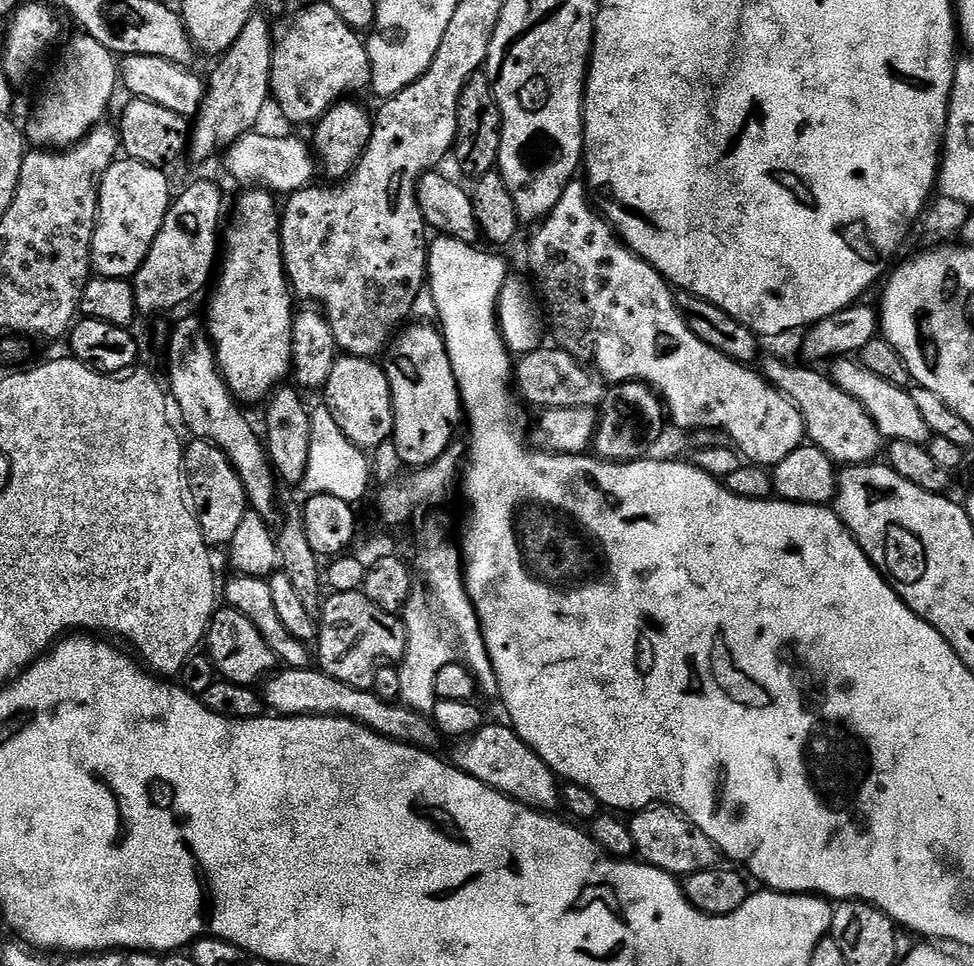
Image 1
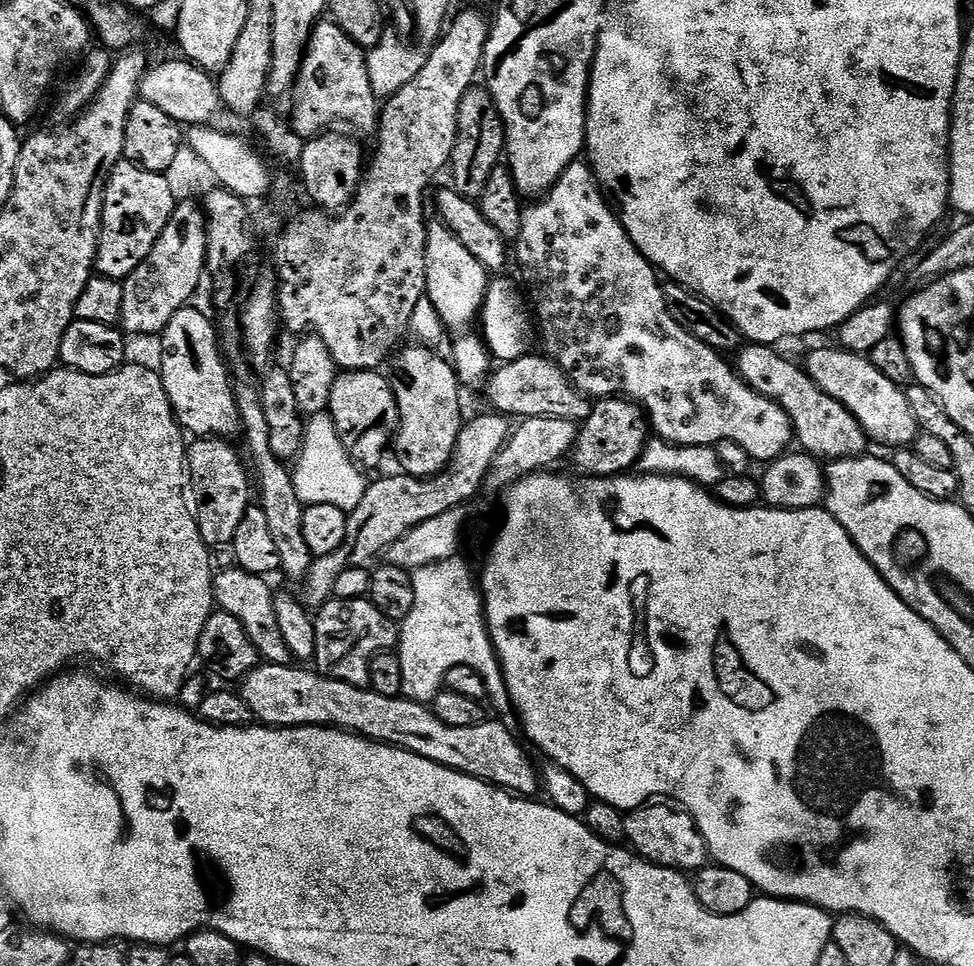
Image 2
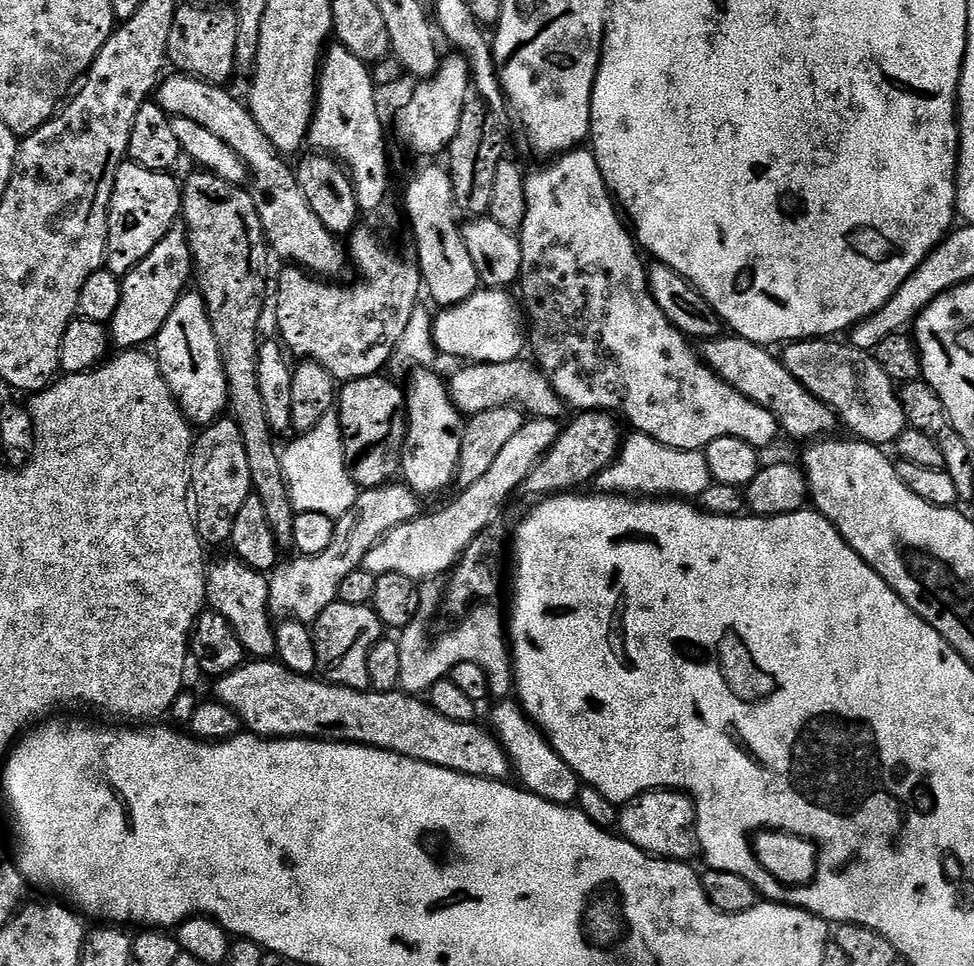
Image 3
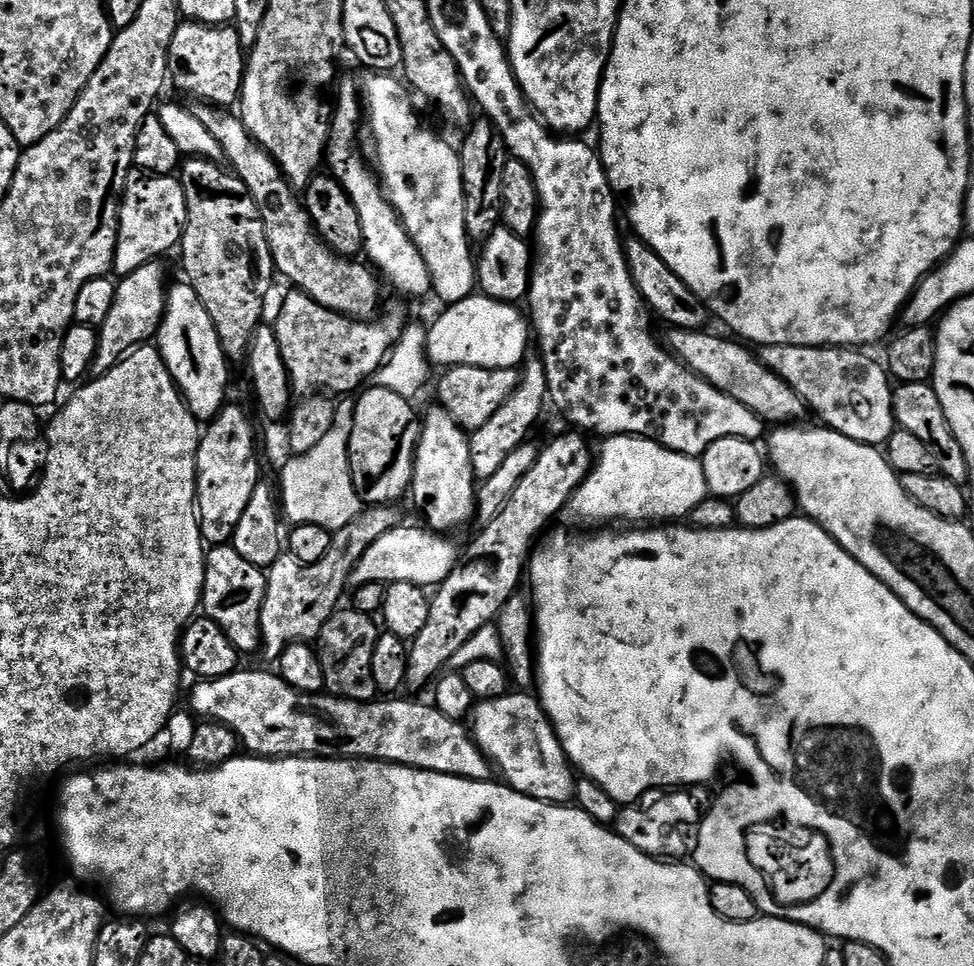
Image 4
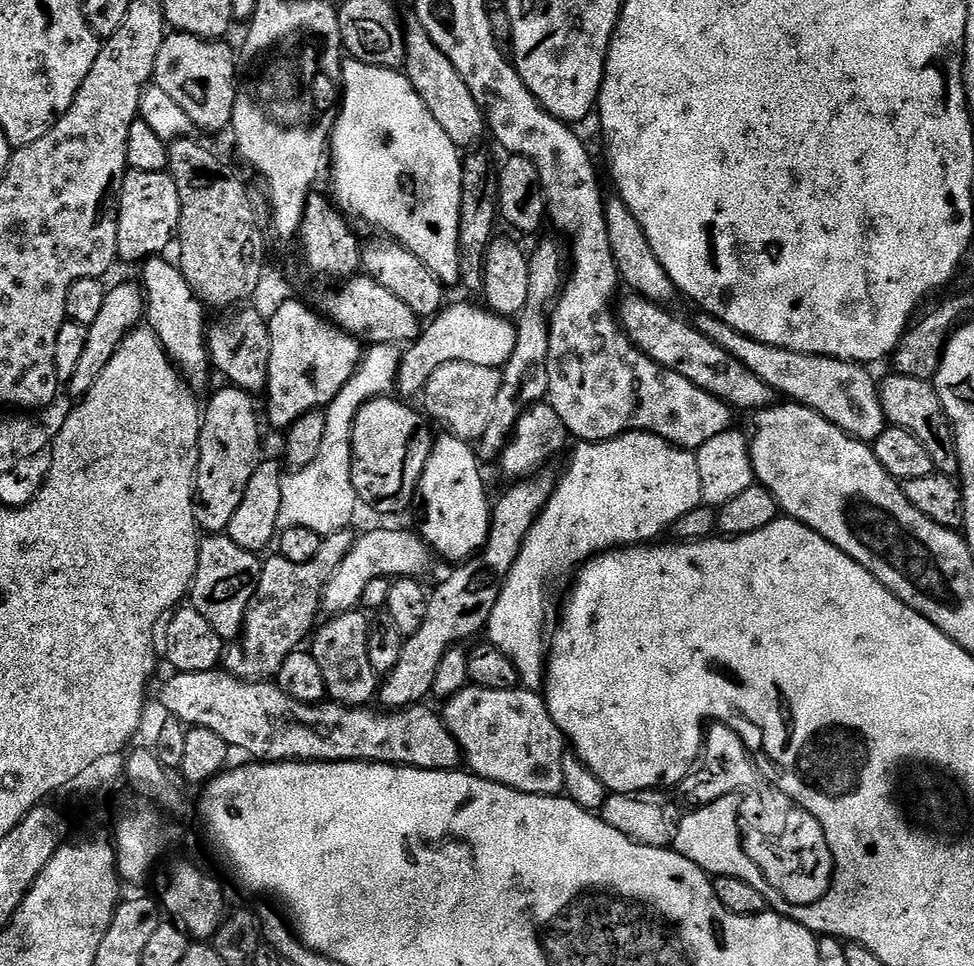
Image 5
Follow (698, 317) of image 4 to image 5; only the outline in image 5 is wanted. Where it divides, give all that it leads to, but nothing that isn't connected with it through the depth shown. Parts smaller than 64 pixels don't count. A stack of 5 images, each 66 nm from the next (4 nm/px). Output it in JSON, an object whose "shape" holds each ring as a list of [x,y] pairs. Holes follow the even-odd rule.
{"shape":[[[619,198],[609,199],[604,205],[606,218],[606,234],[610,238],[610,254],[614,254],[614,266],[618,270],[623,287],[637,296],[645,296],[653,304],[671,305],[671,300],[678,296],[674,282],[666,274],[666,266],[658,262],[654,249],[650,247],[650,238],[646,238],[646,230],[638,223],[638,218]]]}

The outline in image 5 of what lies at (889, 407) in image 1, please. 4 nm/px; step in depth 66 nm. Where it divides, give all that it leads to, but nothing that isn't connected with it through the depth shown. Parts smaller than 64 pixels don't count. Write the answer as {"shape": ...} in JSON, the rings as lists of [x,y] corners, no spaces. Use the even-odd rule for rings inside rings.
{"shape":[[[701,311],[699,315],[700,317],[694,320],[696,329],[706,338],[710,338],[710,342],[722,346],[726,354],[734,354],[734,358],[738,358],[738,362],[742,362],[746,370],[758,374],[758,378],[762,378],[762,382],[766,382],[766,386],[770,386],[773,393],[780,395],[781,392],[784,395],[781,397],[814,410],[855,440],[875,442],[884,433],[886,421],[880,401],[878,380],[868,373],[871,371],[865,365],[763,344],[734,330],[709,312]]]}

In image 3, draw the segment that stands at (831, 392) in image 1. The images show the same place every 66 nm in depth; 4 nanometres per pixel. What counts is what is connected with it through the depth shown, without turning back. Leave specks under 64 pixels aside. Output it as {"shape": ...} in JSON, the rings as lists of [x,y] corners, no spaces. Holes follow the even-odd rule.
{"shape":[[[721,334],[717,340],[705,340],[702,348],[702,359],[712,367],[714,374],[734,386],[738,394],[762,406],[762,410],[770,410],[783,435],[788,435],[792,440],[815,442],[835,433],[832,431],[838,428],[836,411],[826,406],[826,402],[814,398],[814,394],[810,394],[810,390],[806,390],[806,386],[802,386],[790,370],[786,370],[783,359],[772,353],[775,351],[735,334]]]}

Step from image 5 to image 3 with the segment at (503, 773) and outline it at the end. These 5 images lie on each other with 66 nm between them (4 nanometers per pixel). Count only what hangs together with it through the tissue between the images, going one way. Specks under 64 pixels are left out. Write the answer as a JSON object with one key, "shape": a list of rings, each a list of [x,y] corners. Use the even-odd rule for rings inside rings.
{"shape":[[[512,702],[497,703],[497,708],[492,712],[491,731],[497,740],[500,741],[500,747],[504,749],[508,756],[508,763],[511,771],[520,775],[519,783],[523,785],[527,791],[533,792],[536,796],[542,797],[543,800],[549,800],[551,804],[562,804],[572,806],[577,803],[582,787],[582,781],[576,775],[574,770],[570,770],[570,766],[566,766],[566,762],[562,762],[562,758],[554,751],[548,742],[548,737],[540,731],[540,727],[532,721],[528,713],[520,707],[519,703]]]}

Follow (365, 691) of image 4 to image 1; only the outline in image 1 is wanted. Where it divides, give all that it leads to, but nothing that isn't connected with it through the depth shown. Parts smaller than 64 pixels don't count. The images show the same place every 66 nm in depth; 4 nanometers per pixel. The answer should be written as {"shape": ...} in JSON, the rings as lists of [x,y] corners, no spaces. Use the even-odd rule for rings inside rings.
{"shape":[[[363,591],[332,592],[323,601],[322,623],[318,628],[318,636],[328,643],[328,660],[333,664],[330,675],[339,680],[345,680],[355,688],[371,689],[376,669],[385,662],[400,662],[407,653],[407,628],[403,619],[395,612],[378,610],[370,598],[366,598]]]}

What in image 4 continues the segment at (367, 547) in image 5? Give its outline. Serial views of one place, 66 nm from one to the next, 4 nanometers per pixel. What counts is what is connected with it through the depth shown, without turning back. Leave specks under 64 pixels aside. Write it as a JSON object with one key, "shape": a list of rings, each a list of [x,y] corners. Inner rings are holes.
{"shape":[[[393,526],[388,529],[386,534],[382,534],[373,541],[364,551],[359,562],[356,563],[352,570],[350,575],[351,583],[356,586],[362,584],[382,584],[387,586],[394,582],[414,582],[418,587],[425,590],[431,589],[433,586],[439,586],[450,574],[450,570],[455,568],[458,559],[458,548],[456,552],[455,546],[447,538],[447,535],[436,530],[429,530],[424,526],[421,526],[421,528]]]}

